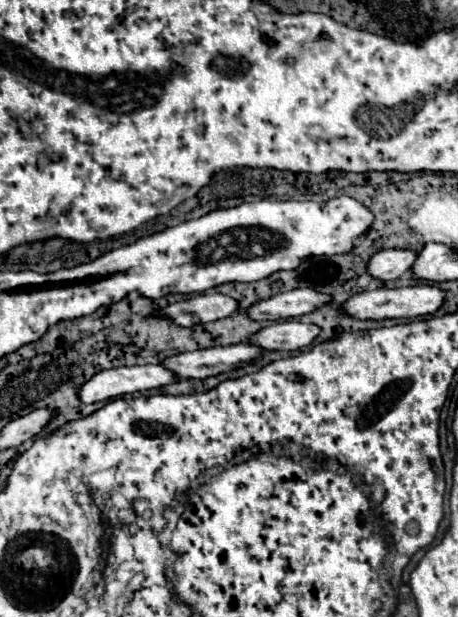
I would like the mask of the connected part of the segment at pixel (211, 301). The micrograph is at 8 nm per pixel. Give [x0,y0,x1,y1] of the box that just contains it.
[153,294,237,328]

